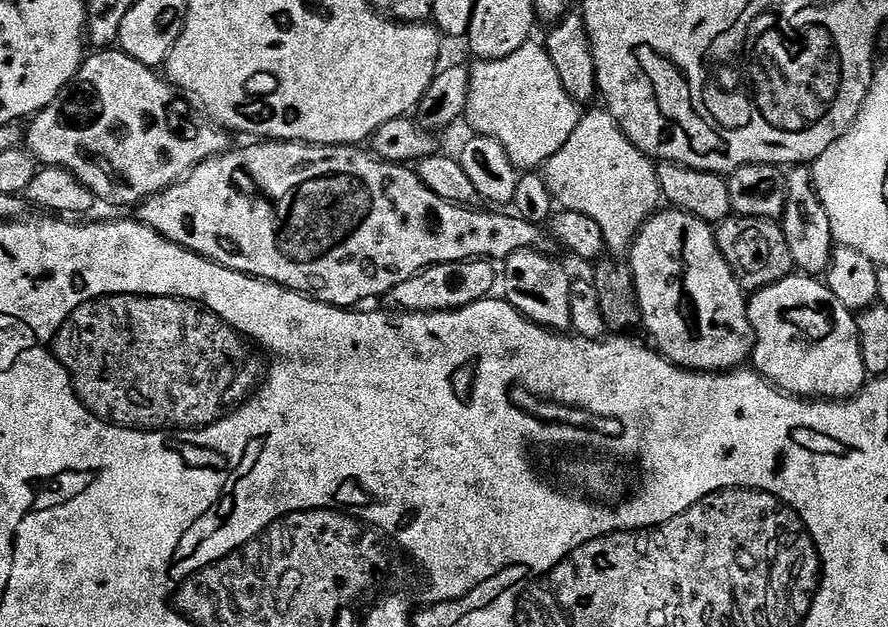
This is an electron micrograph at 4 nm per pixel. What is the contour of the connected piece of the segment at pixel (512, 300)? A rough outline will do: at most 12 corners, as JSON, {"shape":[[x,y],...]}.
{"shape":[[540,250],[509,256],[508,303],[541,328],[572,323],[573,277]]}

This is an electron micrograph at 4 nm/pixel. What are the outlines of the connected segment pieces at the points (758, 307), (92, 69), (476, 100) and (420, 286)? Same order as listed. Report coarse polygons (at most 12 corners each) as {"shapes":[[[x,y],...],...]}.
{"shapes":[[[789,274],[748,300],[750,360],[789,396],[866,383],[856,316]],[[118,48],[27,125],[97,201],[167,191],[229,137]],[[547,49],[471,65],[466,120],[520,170],[582,117]],[[481,258],[435,264],[390,300],[405,313],[465,308],[493,295],[498,272]]]}

